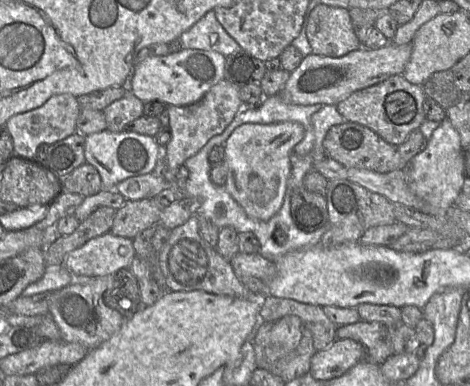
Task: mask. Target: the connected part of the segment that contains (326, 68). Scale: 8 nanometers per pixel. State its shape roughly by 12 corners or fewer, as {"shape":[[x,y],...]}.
{"shape":[[411,43],[341,57],[310,53],[281,93],[297,105],[337,105],[402,75]]}

